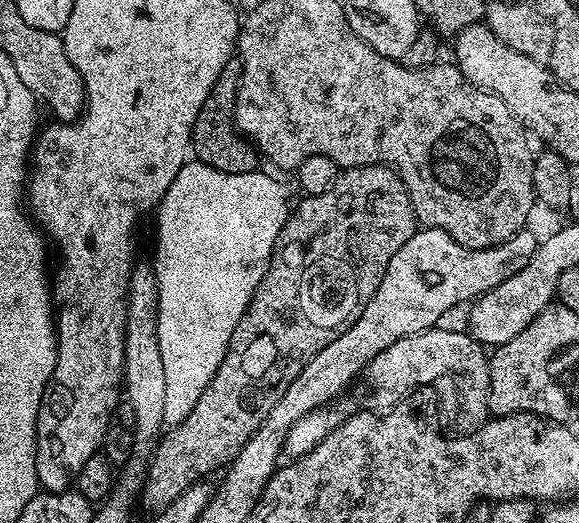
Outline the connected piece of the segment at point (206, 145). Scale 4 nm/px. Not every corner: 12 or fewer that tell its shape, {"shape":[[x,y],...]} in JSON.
{"shape":[[243,60],[221,68],[191,133],[194,157],[254,174],[259,151],[235,124]]}

